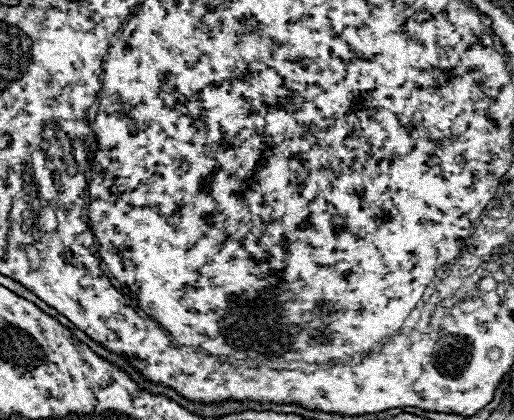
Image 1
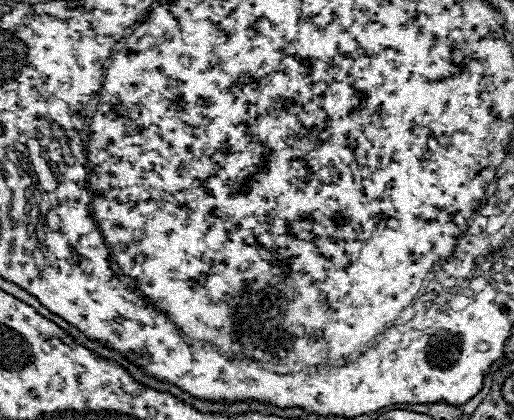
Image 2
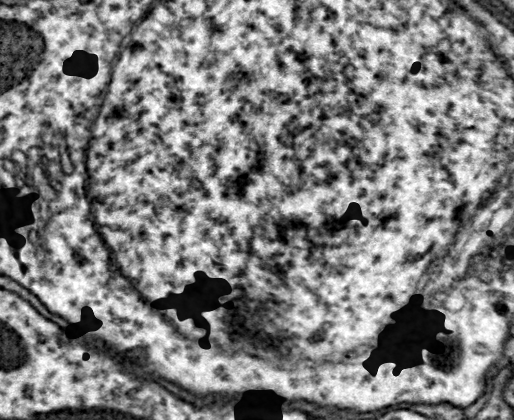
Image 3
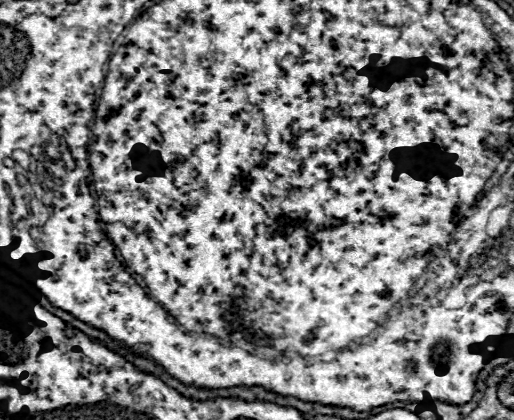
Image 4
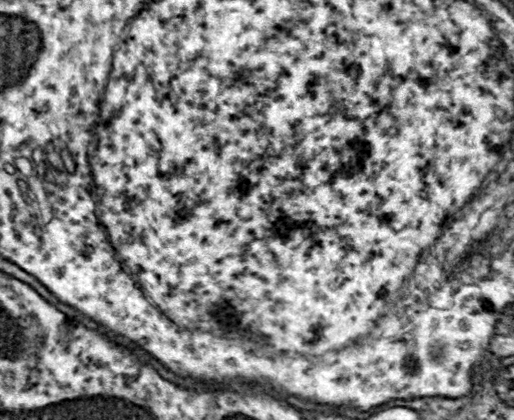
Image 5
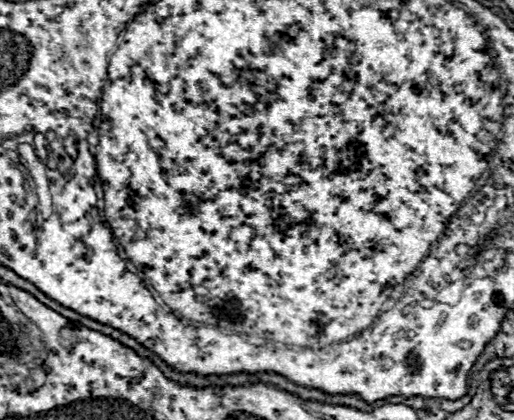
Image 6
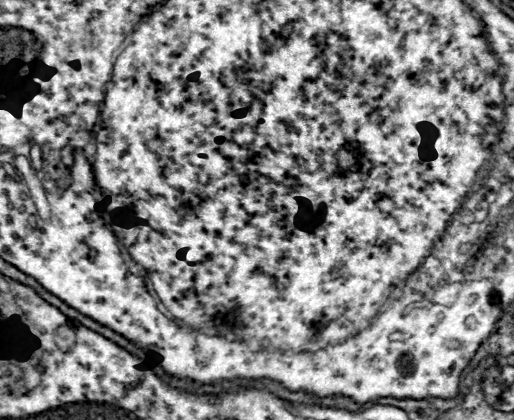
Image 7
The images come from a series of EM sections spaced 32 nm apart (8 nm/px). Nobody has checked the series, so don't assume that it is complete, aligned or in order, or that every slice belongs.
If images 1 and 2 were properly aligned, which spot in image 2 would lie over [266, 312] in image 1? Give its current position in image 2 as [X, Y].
[274, 306]

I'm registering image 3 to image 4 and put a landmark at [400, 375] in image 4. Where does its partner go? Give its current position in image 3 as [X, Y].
[405, 375]

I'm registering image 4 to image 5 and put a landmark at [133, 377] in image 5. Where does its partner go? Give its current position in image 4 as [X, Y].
[137, 383]

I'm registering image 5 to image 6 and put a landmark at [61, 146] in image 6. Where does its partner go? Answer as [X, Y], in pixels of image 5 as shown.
[60, 159]

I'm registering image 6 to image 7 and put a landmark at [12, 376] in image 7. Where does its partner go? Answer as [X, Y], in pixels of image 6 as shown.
[19, 376]

